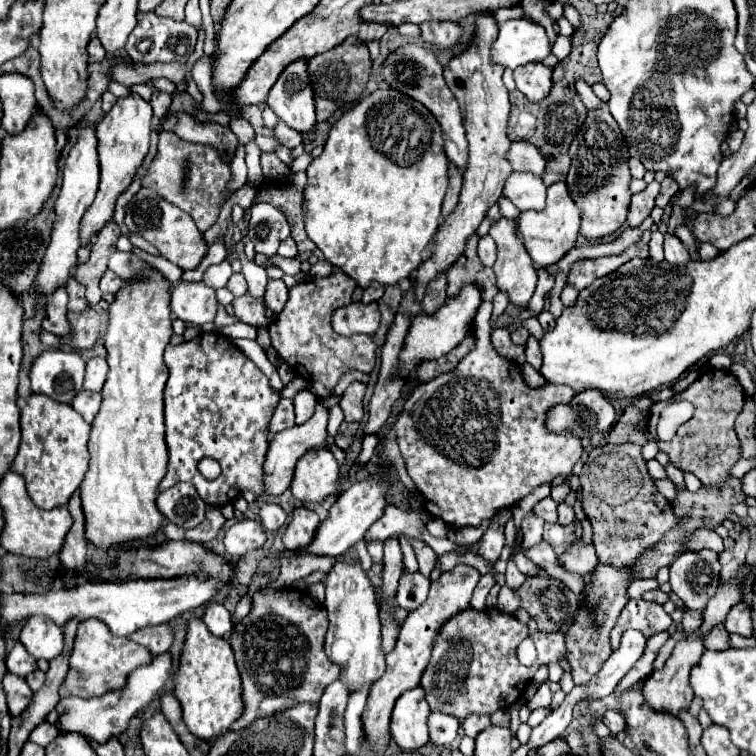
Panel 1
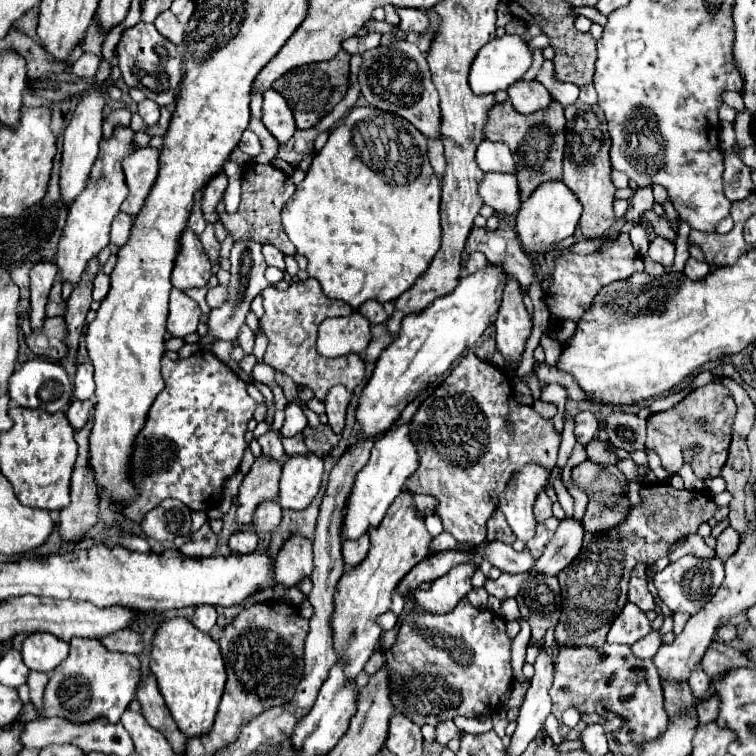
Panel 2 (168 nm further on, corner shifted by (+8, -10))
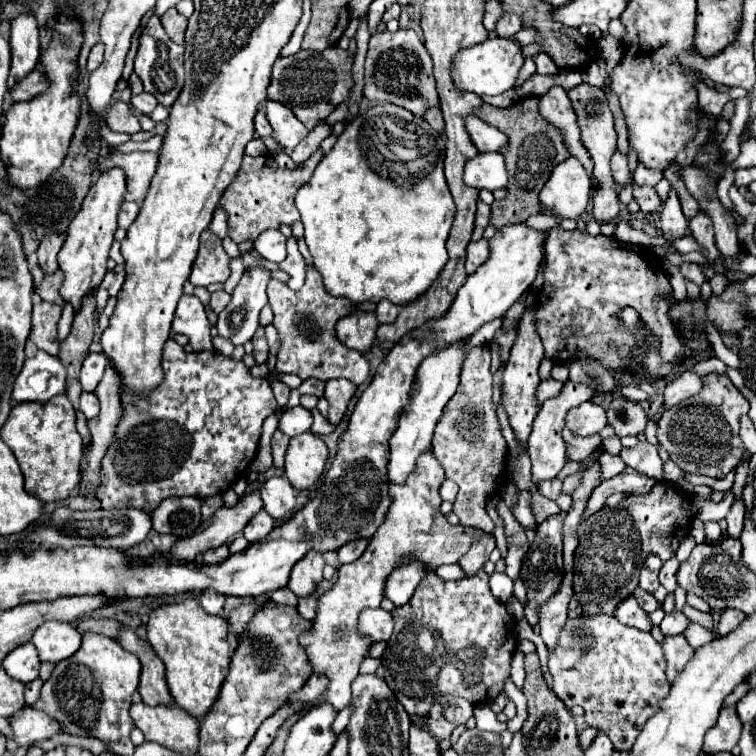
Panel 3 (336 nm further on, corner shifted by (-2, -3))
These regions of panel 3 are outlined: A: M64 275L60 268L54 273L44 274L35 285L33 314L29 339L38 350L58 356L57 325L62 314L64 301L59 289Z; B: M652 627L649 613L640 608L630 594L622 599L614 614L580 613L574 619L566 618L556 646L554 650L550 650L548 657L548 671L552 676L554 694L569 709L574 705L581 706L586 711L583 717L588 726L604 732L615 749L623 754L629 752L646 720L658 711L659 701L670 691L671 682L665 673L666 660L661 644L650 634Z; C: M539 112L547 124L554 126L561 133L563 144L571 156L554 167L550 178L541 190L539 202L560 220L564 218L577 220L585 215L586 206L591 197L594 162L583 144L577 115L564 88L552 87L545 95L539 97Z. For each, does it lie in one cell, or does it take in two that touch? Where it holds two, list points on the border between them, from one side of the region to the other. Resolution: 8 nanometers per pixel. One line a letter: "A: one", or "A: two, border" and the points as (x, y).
A: two, border (36, 297), (38, 296), (41, 299), (62, 306)
B: two, border (612, 614), (624, 624), (649, 632)
C: two, border (571, 156), (582, 165), (586, 174), (591, 178)

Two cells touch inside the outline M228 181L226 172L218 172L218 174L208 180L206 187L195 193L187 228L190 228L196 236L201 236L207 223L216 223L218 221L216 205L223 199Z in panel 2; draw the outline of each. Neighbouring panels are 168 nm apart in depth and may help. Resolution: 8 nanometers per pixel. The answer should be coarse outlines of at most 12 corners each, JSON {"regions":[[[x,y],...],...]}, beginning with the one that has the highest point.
{"regions":[[[221,171],[203,187],[203,214],[207,223],[218,221],[216,205],[228,181]],[[204,189],[194,196],[187,228],[200,237],[207,222],[203,214]]]}

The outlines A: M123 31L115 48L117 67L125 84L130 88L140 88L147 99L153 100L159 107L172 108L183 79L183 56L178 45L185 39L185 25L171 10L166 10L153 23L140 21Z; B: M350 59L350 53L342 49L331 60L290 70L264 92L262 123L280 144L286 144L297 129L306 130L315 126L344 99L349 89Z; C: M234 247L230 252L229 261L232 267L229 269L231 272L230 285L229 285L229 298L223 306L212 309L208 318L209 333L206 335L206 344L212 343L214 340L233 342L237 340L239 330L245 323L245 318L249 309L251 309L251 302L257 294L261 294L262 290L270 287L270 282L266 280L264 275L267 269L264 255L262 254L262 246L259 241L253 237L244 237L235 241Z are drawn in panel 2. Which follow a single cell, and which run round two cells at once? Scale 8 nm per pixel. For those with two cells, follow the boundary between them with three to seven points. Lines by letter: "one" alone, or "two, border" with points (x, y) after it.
A: two, border (153, 23), (163, 35), (177, 45)
B: two, border (271, 87), (287, 101), (297, 128)
C: one

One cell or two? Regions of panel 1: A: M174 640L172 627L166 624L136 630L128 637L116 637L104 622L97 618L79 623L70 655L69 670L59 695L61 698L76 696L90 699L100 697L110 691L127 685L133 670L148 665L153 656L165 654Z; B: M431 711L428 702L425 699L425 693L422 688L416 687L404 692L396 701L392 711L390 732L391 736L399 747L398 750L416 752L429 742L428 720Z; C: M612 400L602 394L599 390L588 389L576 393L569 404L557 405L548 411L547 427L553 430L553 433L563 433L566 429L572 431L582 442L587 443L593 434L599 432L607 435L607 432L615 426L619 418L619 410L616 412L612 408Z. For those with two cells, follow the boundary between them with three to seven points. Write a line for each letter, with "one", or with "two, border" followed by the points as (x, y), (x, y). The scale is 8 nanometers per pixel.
A: two, border (126, 637), (140, 643), (153, 655)
B: one
C: one

